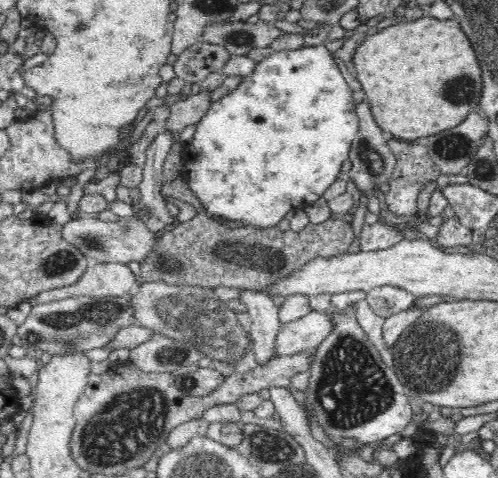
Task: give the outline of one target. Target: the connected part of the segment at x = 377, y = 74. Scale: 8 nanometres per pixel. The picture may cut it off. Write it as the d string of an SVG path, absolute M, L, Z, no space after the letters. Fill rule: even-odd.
M425 15L415 21L401 22L395 25L390 25L382 30L378 30L374 36L366 36L364 42L357 48L353 55L353 72L364 89L366 102L368 102L369 110L372 111L372 116L378 126L386 132L387 136L395 136L399 140L417 141L424 140L425 137L444 132L444 129L454 128L460 122L464 122L464 118L468 114L477 110L472 110L478 106L476 100L480 100L480 64L476 64L476 54L472 52L472 44L468 40L468 36L460 29L460 22L456 18L439 20L432 16Z

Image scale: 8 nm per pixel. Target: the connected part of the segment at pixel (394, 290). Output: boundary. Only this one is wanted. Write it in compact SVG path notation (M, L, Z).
M384 285L367 293L366 300L375 314L386 319L392 314L398 314L404 309L408 309L413 298L413 294L407 290L392 285Z

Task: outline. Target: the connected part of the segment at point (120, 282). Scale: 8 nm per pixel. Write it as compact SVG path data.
M119 262L91 263L86 272L78 279L77 283L68 288L58 288L45 292L38 298L30 297L32 304L50 302L50 300L62 300L70 296L126 296L136 284L134 273L128 264Z

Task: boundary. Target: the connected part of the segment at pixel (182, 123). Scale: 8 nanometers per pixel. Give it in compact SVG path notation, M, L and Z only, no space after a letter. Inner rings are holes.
M200 93L197 95L190 95L185 99L181 99L175 103L170 104L167 108L172 111L170 118L161 125L161 129L172 131L172 133L181 133L186 126L190 124L197 124L199 120L208 112L212 104L210 93Z

